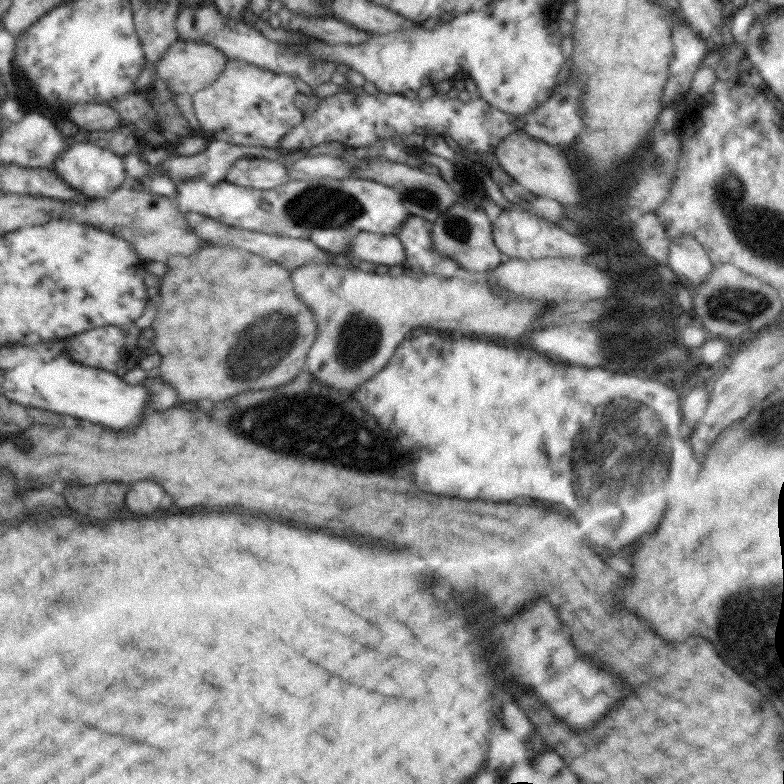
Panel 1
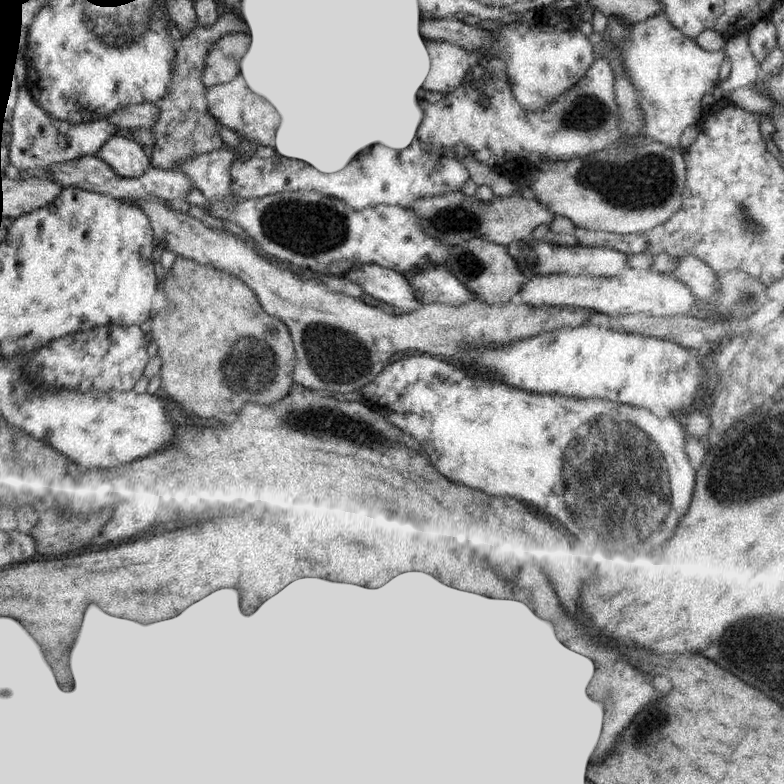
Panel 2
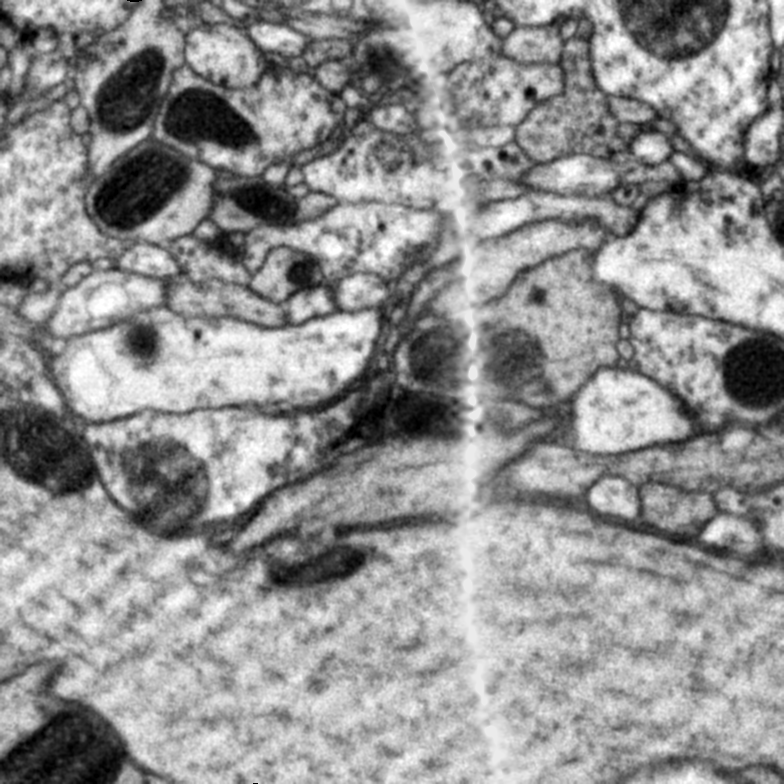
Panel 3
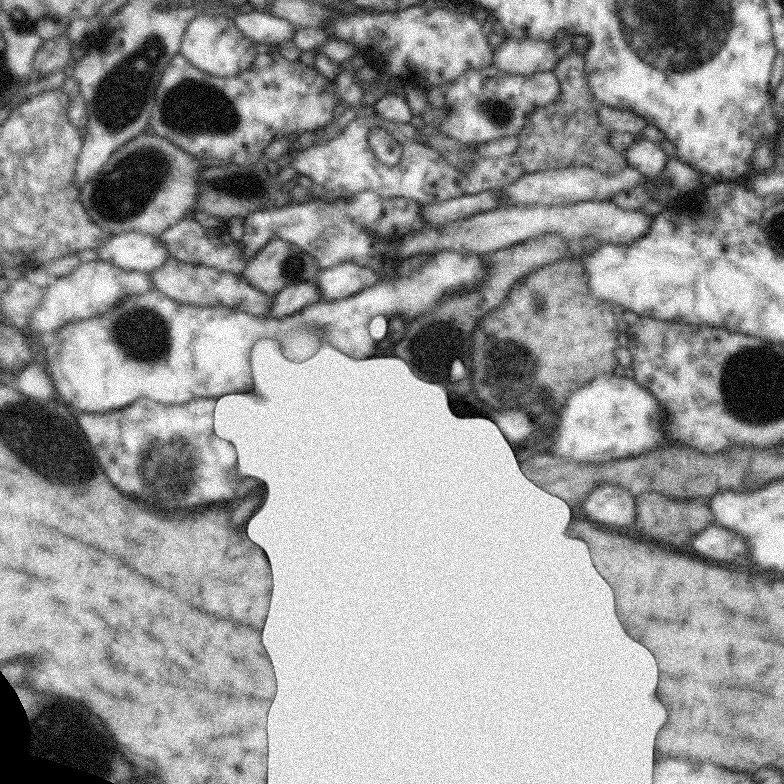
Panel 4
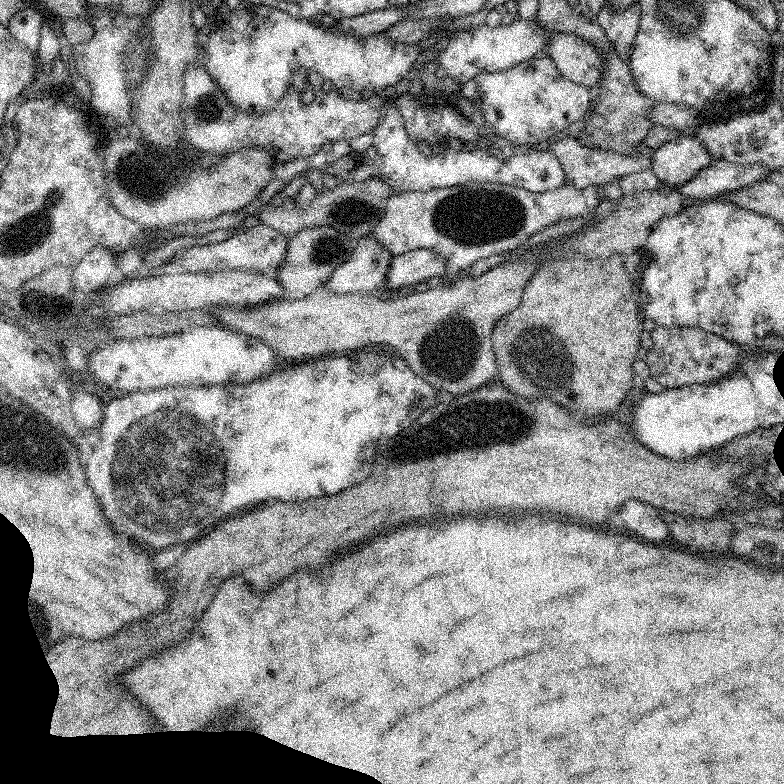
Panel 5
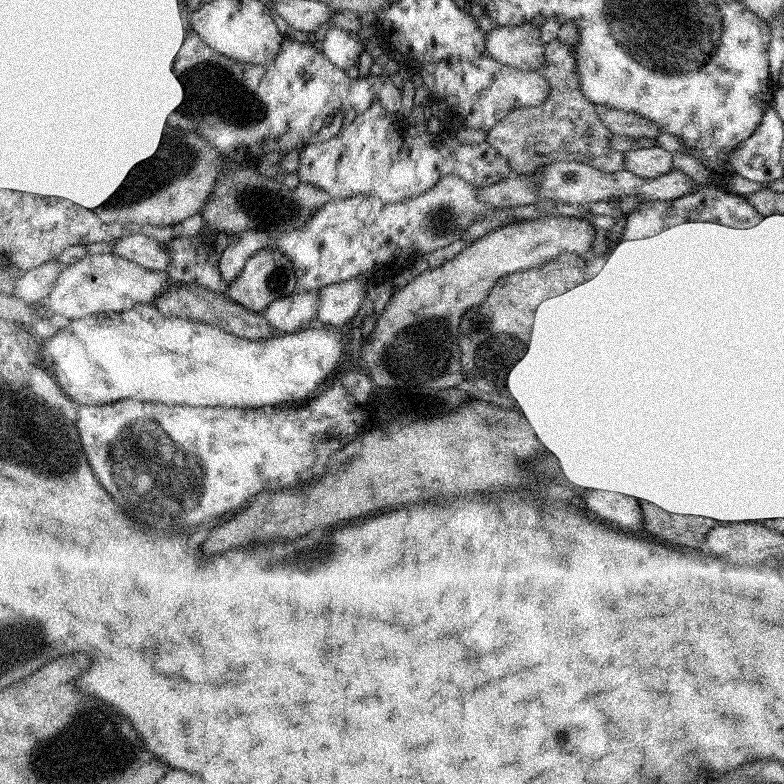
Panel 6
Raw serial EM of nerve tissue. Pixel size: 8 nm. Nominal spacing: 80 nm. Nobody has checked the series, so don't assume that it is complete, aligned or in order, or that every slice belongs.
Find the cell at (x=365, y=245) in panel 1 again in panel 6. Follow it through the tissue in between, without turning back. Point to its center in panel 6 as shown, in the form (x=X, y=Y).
(x=338, y=304)

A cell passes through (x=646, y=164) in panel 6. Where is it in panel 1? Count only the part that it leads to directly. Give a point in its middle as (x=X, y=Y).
(x=97, y=173)

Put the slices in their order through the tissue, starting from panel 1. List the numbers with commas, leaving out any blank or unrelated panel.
1, 5, 2, 6, 3, 4

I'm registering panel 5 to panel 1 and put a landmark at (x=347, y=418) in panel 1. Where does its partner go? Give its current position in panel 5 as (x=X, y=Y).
(x=445, y=416)

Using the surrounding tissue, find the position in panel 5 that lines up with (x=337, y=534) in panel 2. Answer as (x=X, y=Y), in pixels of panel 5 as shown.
(x=451, y=544)

